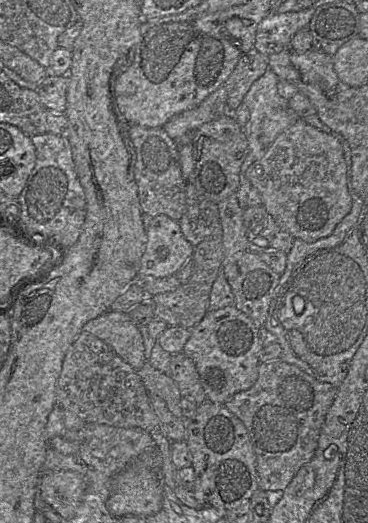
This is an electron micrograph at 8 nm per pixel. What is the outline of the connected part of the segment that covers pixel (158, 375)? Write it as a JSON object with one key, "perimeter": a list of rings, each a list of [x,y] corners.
{"perimeter":[[[147,361],[137,372],[148,394],[155,394],[162,398],[169,411],[175,417],[183,418],[180,408],[182,397],[174,380],[165,373],[155,369]]]}

